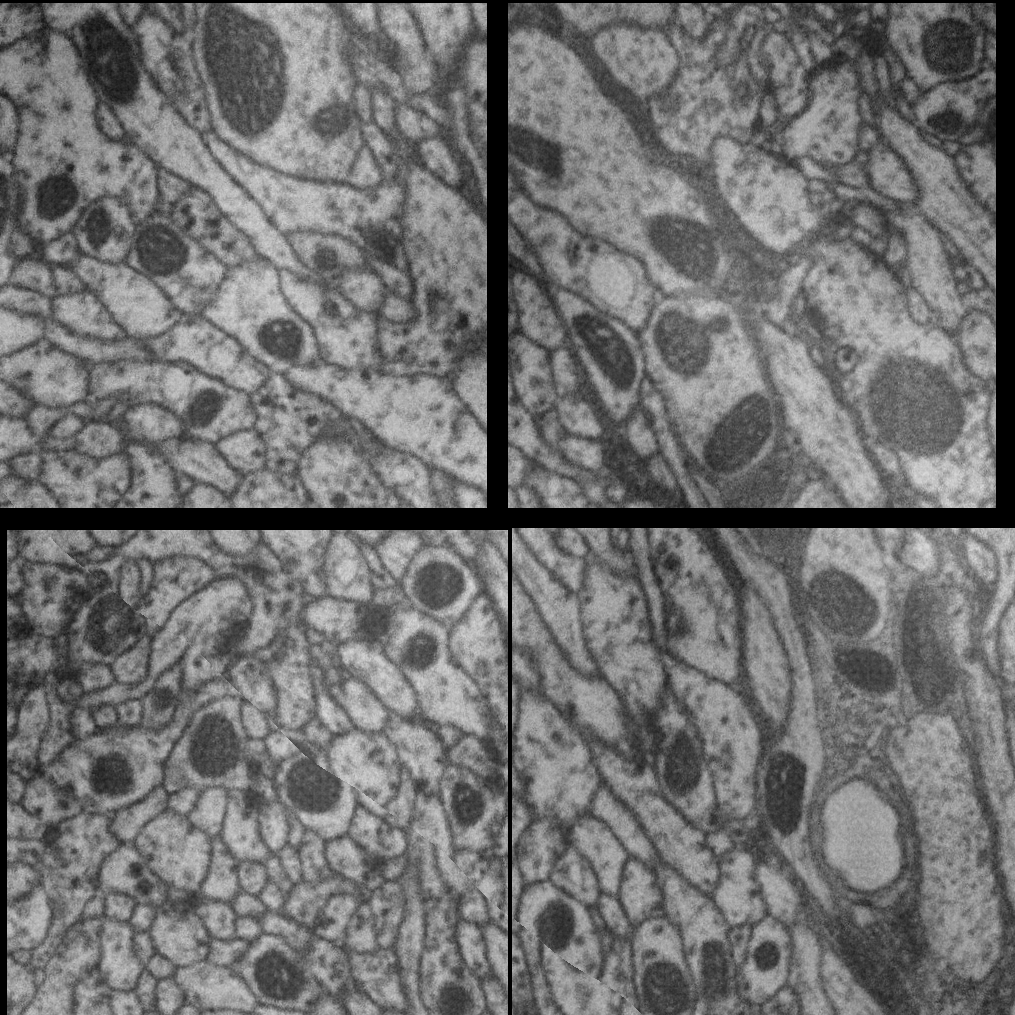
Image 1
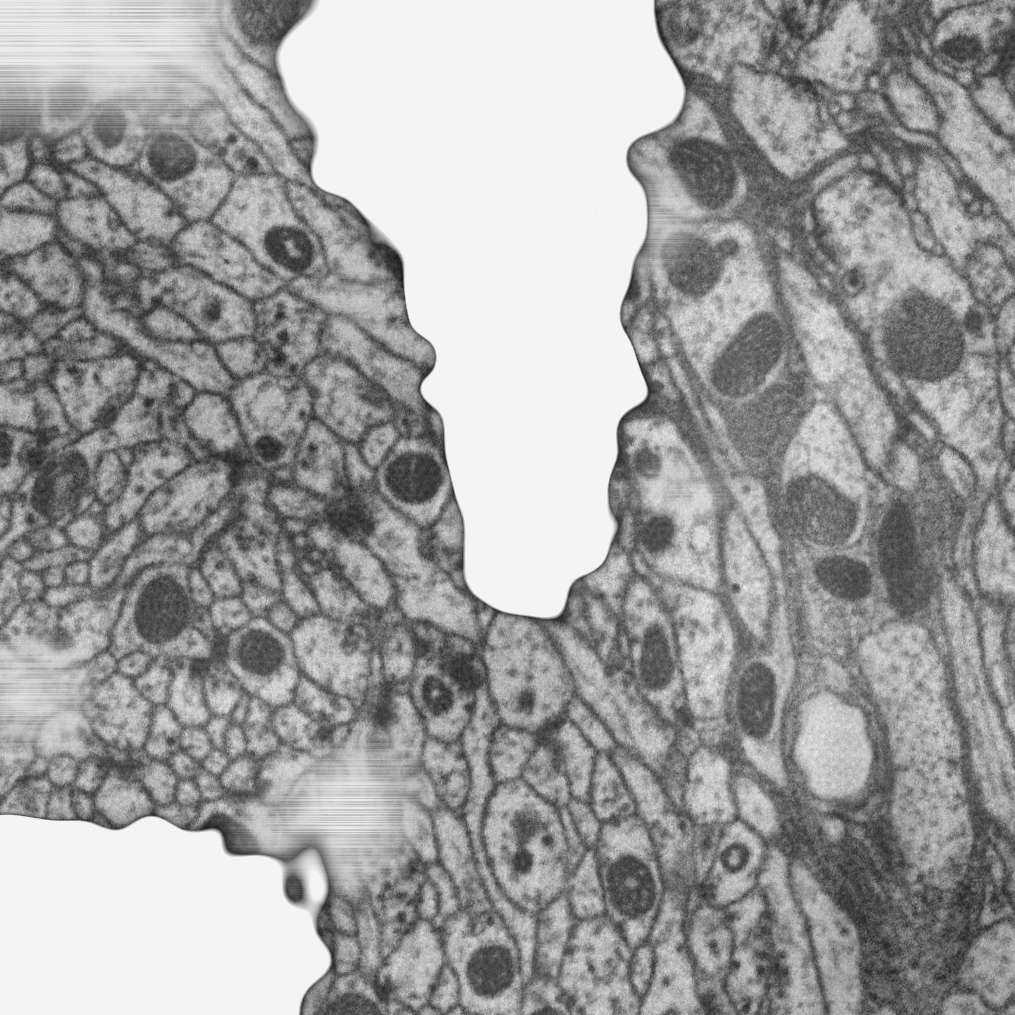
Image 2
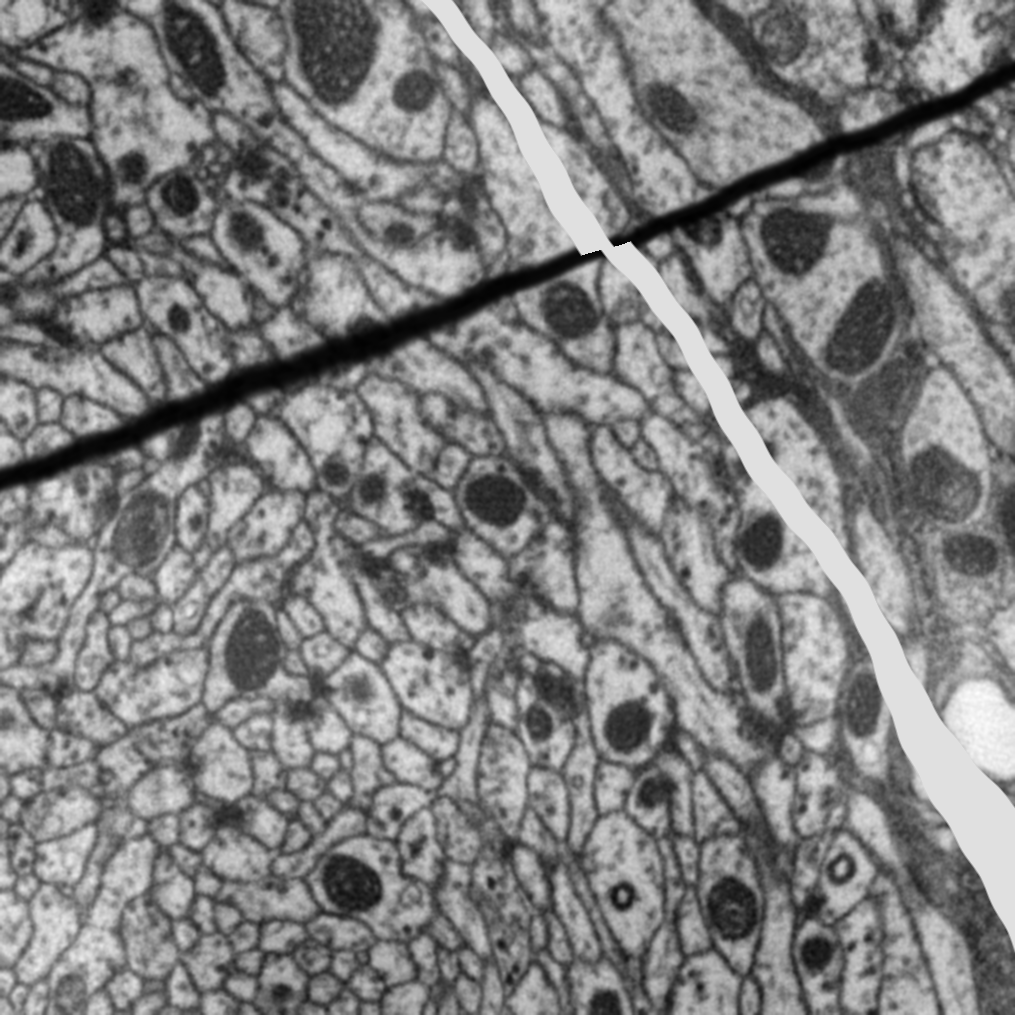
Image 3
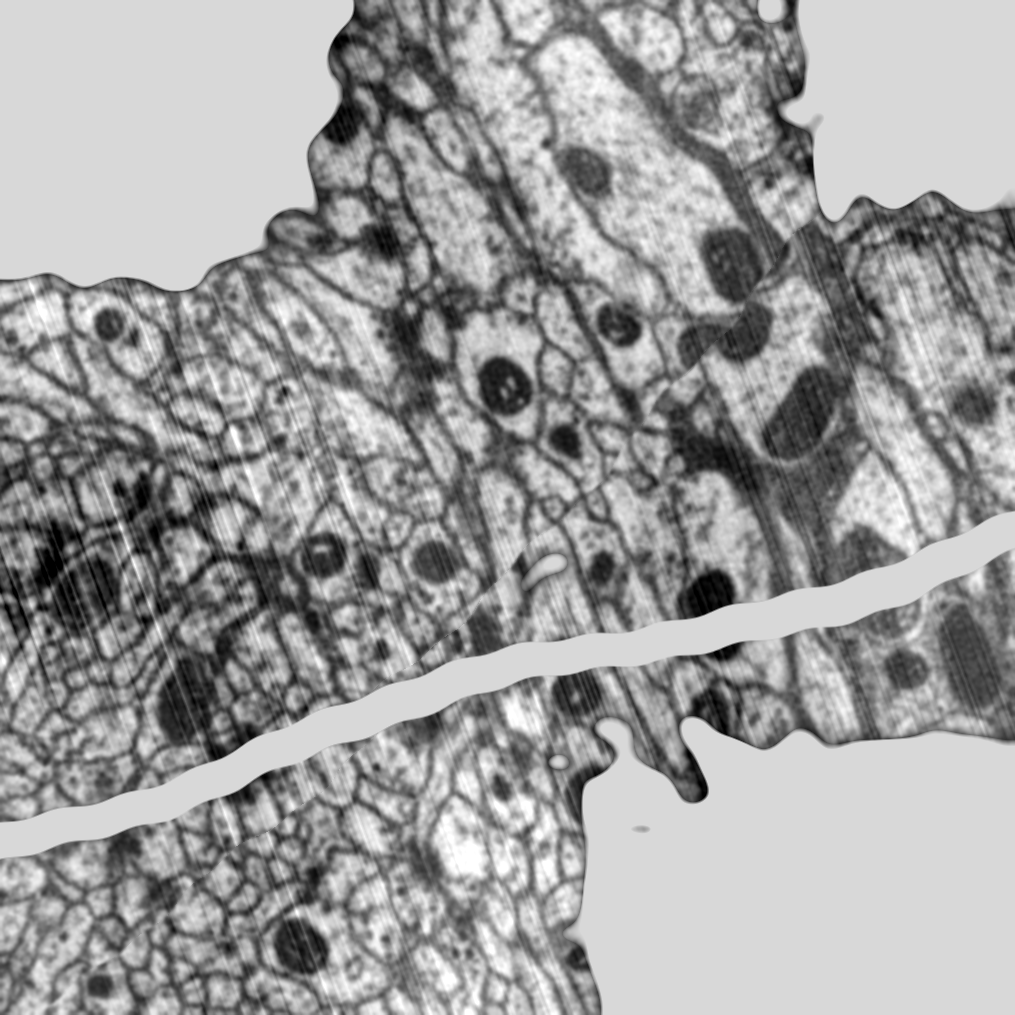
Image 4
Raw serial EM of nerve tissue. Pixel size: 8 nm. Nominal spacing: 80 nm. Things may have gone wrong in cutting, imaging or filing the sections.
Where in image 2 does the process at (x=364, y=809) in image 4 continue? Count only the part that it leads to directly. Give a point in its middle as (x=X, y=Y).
(x=294, y=729)

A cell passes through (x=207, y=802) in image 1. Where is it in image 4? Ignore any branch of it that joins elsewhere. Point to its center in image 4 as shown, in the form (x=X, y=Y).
(x=194, y=816)

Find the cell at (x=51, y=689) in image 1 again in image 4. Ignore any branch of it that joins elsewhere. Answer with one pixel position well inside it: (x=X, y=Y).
(x=31, y=710)

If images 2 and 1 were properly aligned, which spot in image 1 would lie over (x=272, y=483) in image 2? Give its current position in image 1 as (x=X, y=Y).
(x=299, y=593)

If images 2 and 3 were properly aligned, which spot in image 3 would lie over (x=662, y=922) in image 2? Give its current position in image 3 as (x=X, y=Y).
(x=764, y=948)

